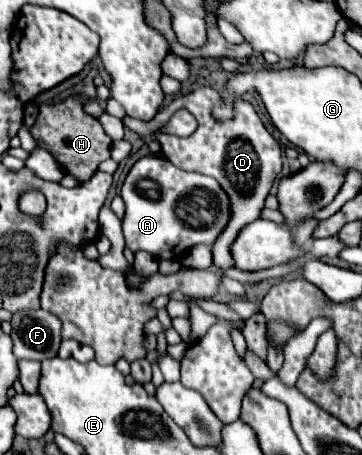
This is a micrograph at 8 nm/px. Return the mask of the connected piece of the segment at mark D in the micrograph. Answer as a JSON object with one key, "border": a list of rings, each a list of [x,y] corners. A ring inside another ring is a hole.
{"border":[[[199,87],[187,95],[175,97],[169,105],[165,105],[153,121],[145,123],[139,119],[129,116],[123,118],[123,123],[132,131],[139,135],[153,135],[163,149],[163,155],[177,165],[183,171],[195,171],[209,175],[219,181],[221,189],[229,195],[229,221],[217,241],[213,243],[213,265],[221,271],[233,267],[233,255],[231,255],[231,245],[239,231],[249,225],[251,221],[259,219],[263,207],[265,207],[265,197],[269,195],[275,177],[281,173],[283,159],[281,159],[281,147],[277,139],[265,129],[261,123],[259,115],[247,101],[237,101],[235,105],[235,119],[227,123],[217,123],[211,117],[211,105],[219,101],[219,93],[211,87]],[[177,109],[187,109],[199,123],[197,131],[189,137],[175,137],[175,135],[165,135],[159,133],[159,127],[163,127],[165,121],[177,111]]]}

